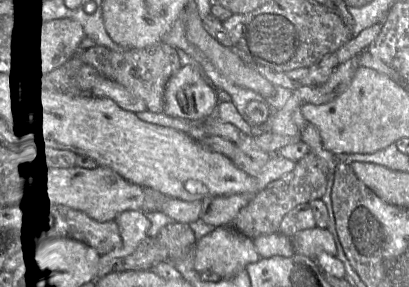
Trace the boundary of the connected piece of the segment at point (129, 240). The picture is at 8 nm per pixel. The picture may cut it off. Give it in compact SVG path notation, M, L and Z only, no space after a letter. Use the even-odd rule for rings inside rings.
M142 210L125 211L117 217L123 246L110 256L127 257L134 253L140 244L147 238L151 222Z

